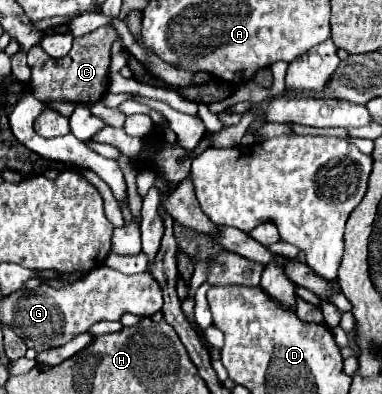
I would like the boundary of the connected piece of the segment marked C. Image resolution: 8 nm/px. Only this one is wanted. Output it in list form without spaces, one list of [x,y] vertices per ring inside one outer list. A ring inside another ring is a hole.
[[[101,26],[81,38],[73,40],[73,48],[65,58],[49,58],[41,48],[31,48],[27,54],[31,68],[31,92],[41,102],[69,100],[73,104],[95,104],[107,94],[109,80],[109,58],[111,44],[115,42],[117,32],[113,26]]]

